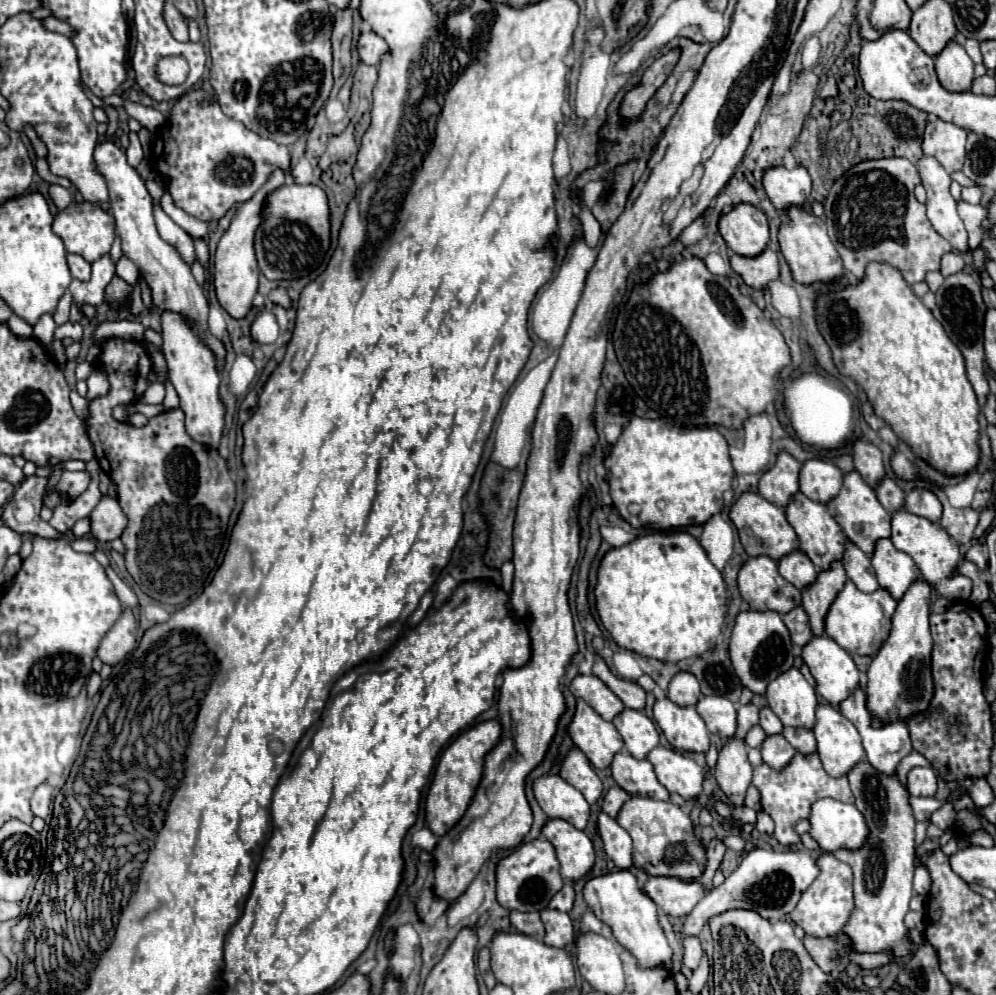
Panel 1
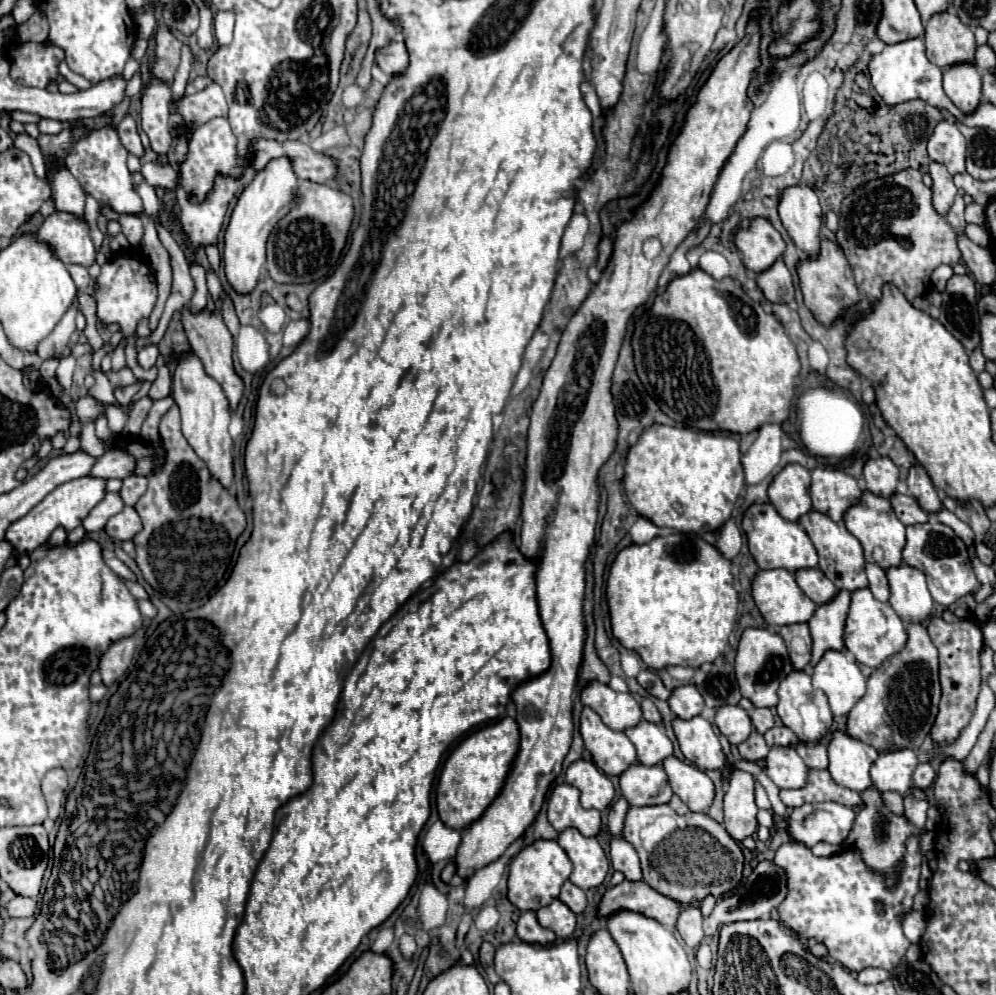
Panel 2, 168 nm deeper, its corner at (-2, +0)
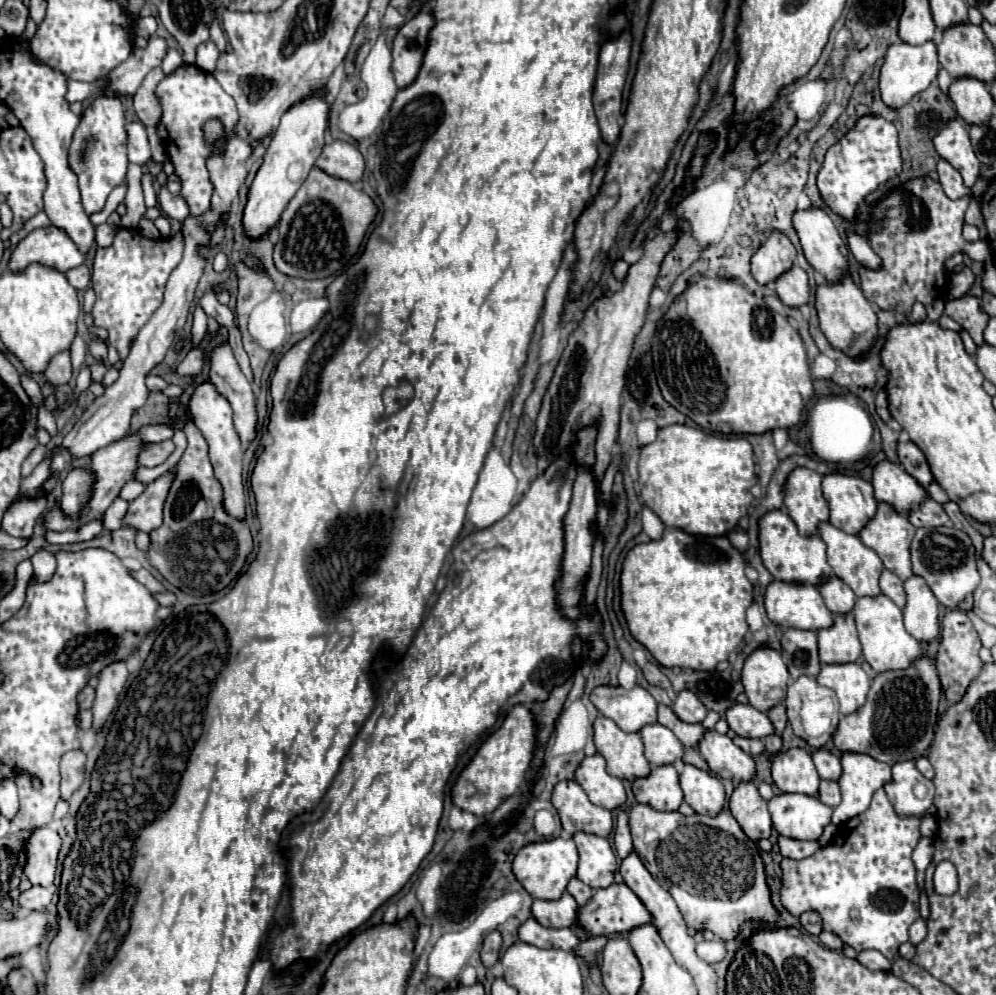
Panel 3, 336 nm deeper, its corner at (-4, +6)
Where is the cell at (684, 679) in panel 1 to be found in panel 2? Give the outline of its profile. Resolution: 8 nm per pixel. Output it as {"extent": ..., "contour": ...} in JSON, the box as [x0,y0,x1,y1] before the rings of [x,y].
{"extent":[668,684,704,720],"contour":[[[684,684],[684,686],[678,686],[676,690],[672,690],[672,696],[668,698],[668,704],[678,718],[688,720],[688,718],[694,718],[702,712],[704,698],[702,698],[702,694],[698,692],[696,686]]]}

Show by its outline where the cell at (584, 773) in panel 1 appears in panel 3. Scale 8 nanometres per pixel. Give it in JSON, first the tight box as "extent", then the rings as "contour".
{"extent":[574,754,626,810],"contour":[[[600,754],[584,758],[584,762],[576,770],[574,780],[584,788],[584,792],[596,806],[616,810],[626,802],[626,790],[622,780],[606,772],[606,760]]]}

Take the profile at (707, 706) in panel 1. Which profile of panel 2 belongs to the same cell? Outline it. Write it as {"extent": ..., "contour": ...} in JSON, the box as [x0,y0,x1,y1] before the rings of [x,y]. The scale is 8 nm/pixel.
{"extent":[714,704,752,744],"contour":[[[730,704],[720,706],[716,710],[714,724],[718,726],[720,734],[728,738],[730,744],[744,742],[752,732],[752,722],[748,718],[748,712],[742,710],[740,706],[730,706]]]}

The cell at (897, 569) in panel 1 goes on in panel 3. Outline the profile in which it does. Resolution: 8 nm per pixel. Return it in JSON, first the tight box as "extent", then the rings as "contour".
{"extent":[904,576,940,644],"contour":[[[912,576],[904,582],[908,602],[904,608],[904,626],[910,636],[920,644],[930,644],[940,638],[938,624],[938,602],[932,596],[932,590],[920,576]]]}

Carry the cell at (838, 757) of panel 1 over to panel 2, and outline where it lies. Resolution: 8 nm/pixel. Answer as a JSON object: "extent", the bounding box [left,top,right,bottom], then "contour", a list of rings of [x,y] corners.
{"extent":[828,730,878,792],"contour":[[[844,730],[832,732],[828,744],[828,770],[836,784],[856,792],[866,790],[872,784],[870,764],[874,758],[878,758],[878,752],[870,744],[852,738]]]}

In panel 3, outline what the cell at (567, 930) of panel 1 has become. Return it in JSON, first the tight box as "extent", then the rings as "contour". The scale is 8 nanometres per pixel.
{"extent":[532,892,578,928],"contour":[[[564,892],[560,900],[534,900],[532,916],[546,928],[568,928],[576,922],[578,904]]]}

